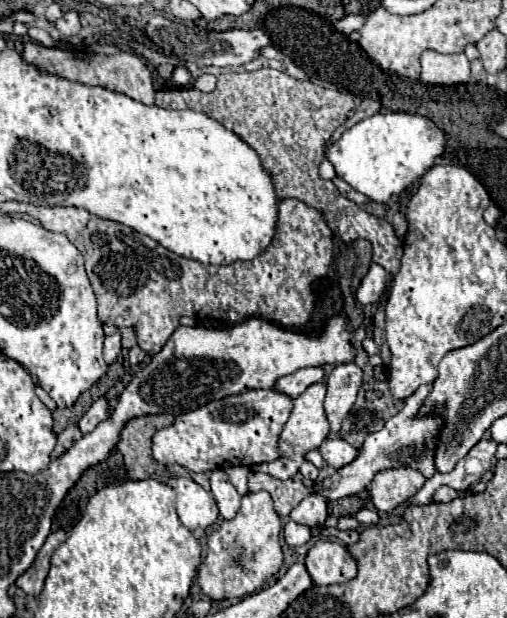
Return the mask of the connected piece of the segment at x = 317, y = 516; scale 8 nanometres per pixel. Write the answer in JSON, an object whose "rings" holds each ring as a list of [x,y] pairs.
{"rings":[[[310,494],[306,496],[292,512],[290,512],[290,520],[296,522],[296,524],[302,524],[302,526],[322,526],[324,520],[328,518],[326,514],[326,500],[316,496],[316,494]]]}

